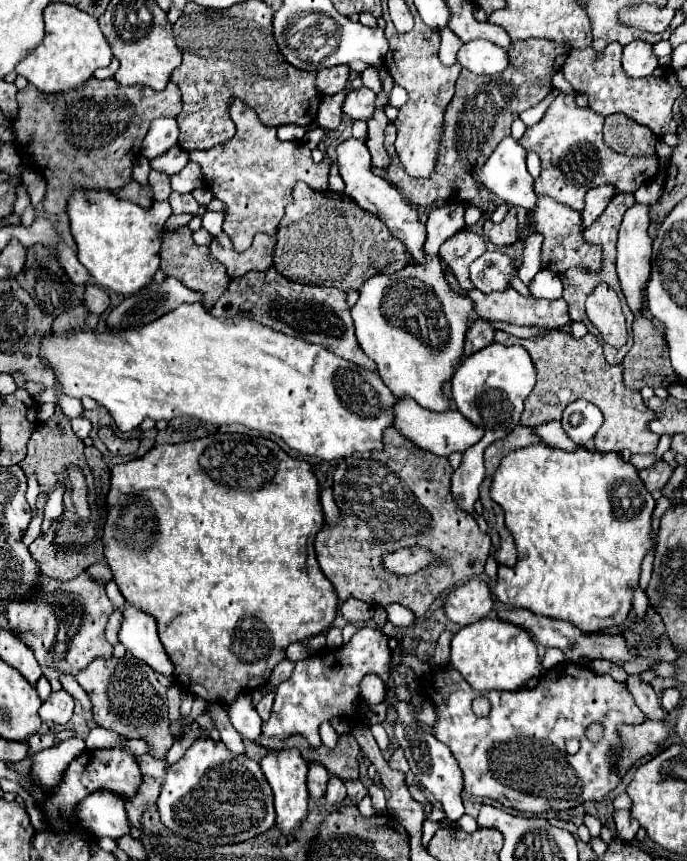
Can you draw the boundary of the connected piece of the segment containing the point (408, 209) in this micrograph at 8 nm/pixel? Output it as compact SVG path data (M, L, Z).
M346 139L338 145L336 149L336 163L338 163L338 171L340 177L346 183L346 195L350 195L362 209L370 211L370 213L378 213L378 217L382 219L382 223L392 231L394 237L402 239L406 243L406 249L412 255L412 263L422 263L424 261L424 241L426 241L426 227L420 225L418 221L418 213L416 209L400 195L400 191L386 183L386 179L382 179L378 173L372 171L370 165L370 151L366 149L366 145L358 139Z

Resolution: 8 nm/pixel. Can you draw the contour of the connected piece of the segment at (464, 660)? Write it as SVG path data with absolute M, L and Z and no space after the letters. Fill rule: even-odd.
M482 619L462 627L452 637L452 651L448 665L454 667L476 691L490 691L490 689L514 691L520 689L526 679L538 677L542 673L536 643L532 641L532 637L522 627L502 619Z

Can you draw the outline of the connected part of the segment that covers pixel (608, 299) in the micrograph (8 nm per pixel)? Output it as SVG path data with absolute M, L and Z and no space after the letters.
M608 283L596 285L592 295L586 301L586 313L606 343L622 347L628 341L628 329L616 291Z

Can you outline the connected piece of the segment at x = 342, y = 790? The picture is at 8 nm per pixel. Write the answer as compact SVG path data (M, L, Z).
M330 777L330 781L328 781L328 789L326 789L326 801L330 803L330 805L340 805L342 801L346 799L346 787L344 787L344 783L342 783L342 779L340 777Z

